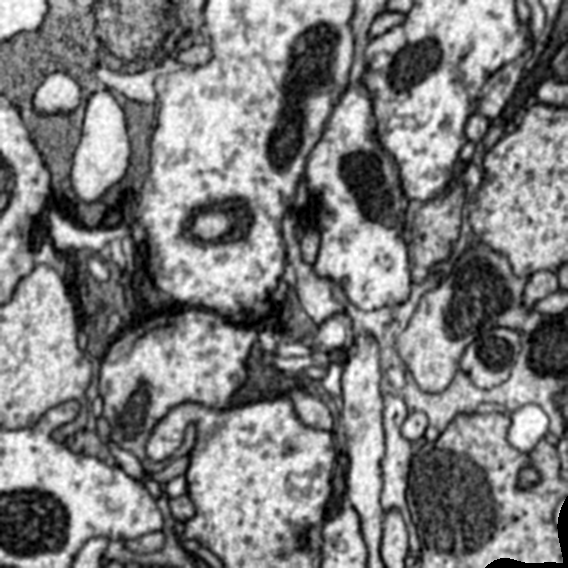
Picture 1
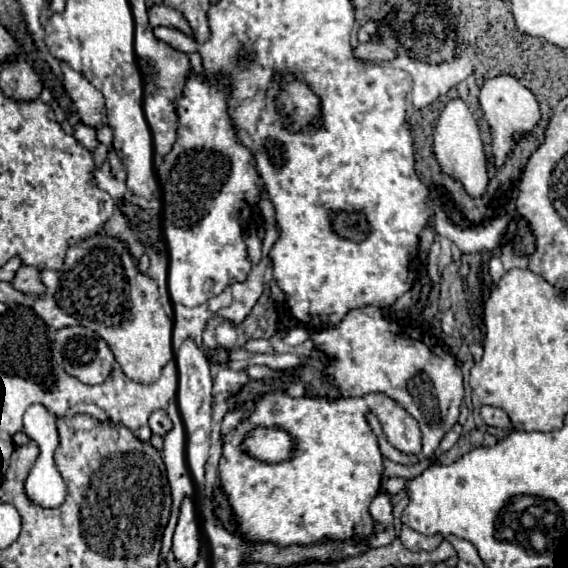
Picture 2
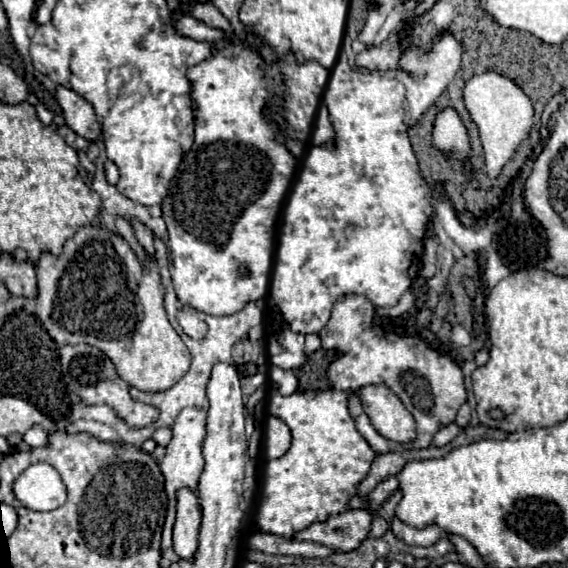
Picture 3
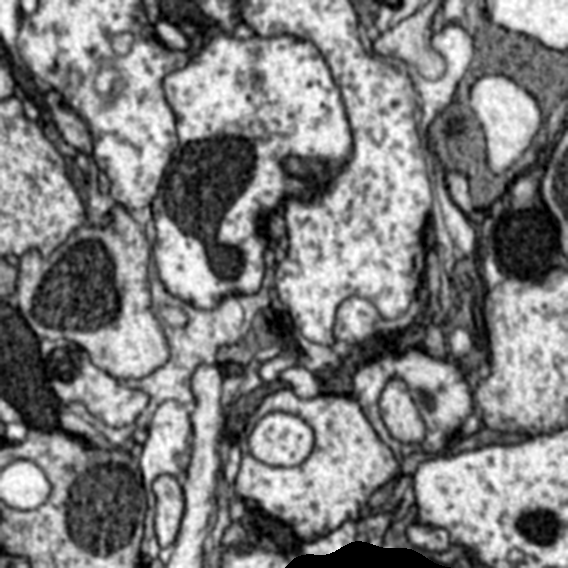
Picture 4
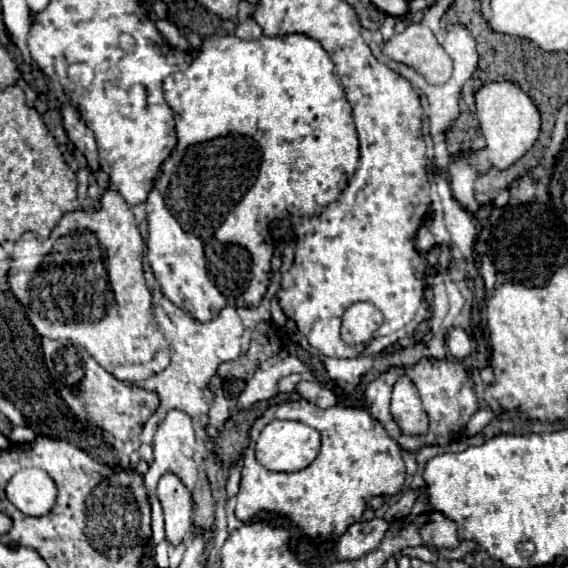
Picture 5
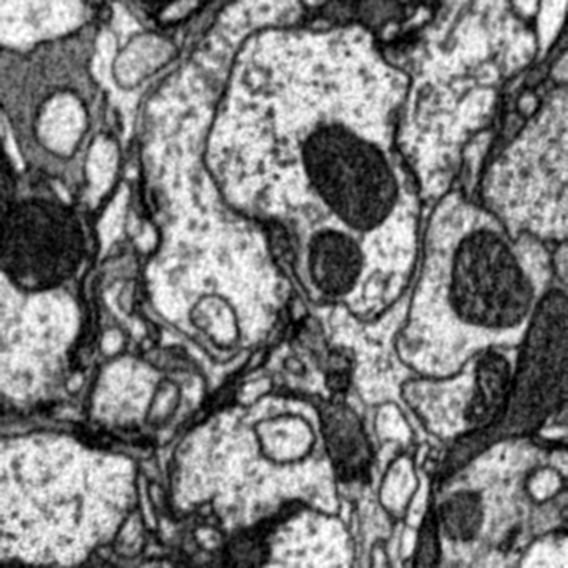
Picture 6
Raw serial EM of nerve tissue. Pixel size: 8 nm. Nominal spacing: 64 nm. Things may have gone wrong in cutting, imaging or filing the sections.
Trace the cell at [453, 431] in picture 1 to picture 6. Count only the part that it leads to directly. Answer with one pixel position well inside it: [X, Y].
[477, 508]

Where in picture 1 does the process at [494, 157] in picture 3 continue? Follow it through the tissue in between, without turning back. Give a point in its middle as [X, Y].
[59, 93]

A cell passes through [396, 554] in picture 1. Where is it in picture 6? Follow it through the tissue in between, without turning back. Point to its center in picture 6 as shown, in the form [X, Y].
[399, 484]

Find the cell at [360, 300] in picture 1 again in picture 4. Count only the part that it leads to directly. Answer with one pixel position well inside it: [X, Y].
[243, 106]

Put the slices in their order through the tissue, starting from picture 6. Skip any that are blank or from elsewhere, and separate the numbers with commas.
6, 5, 4, 3, 2, 1

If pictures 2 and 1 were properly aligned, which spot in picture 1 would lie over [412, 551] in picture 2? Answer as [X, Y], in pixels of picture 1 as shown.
[151, 554]

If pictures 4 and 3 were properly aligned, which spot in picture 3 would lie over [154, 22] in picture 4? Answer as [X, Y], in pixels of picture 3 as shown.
[173, 16]

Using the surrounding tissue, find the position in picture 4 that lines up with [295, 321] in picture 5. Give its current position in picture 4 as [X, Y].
[289, 312]

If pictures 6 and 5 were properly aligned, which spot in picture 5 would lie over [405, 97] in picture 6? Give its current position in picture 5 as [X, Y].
[163, 101]

